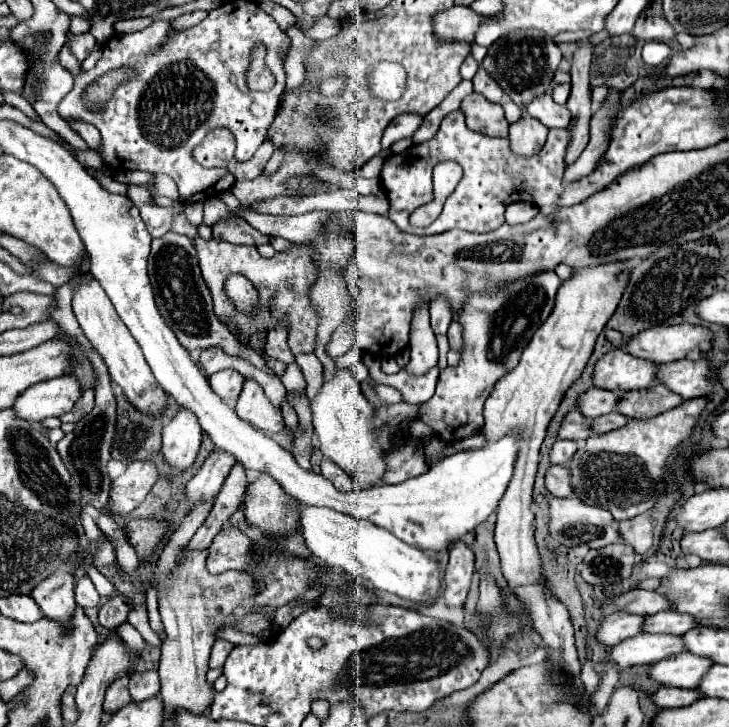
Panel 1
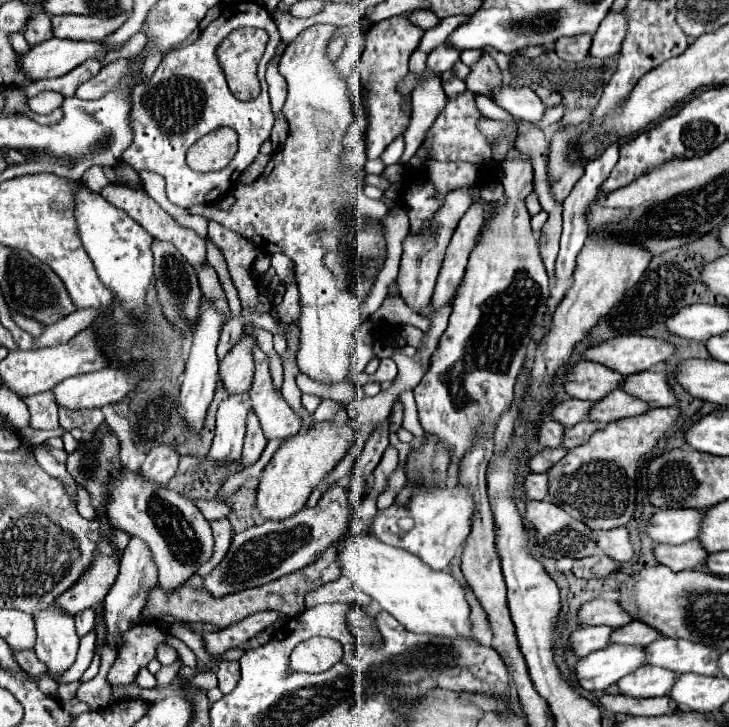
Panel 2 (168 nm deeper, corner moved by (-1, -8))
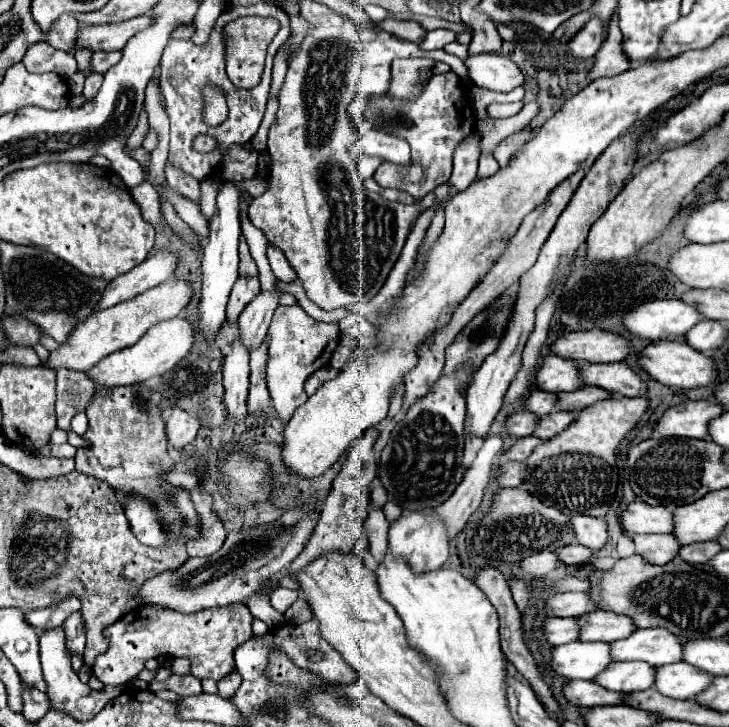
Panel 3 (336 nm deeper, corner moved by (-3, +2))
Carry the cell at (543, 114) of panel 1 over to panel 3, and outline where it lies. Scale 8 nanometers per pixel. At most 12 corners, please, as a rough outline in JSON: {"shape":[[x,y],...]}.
{"shape":[[506,56],[464,60],[470,80],[492,92],[524,86],[524,74]]}

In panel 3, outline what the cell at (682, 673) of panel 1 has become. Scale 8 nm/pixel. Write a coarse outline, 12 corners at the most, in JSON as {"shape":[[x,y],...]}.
{"shape":[[612,662],[596,682],[614,692],[654,684],[648,662]]}

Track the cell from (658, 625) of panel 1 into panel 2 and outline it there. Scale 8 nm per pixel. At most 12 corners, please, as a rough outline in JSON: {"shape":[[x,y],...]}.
{"shape":[[632,620],[616,628],[610,644],[648,646],[662,638],[654,628]]}

